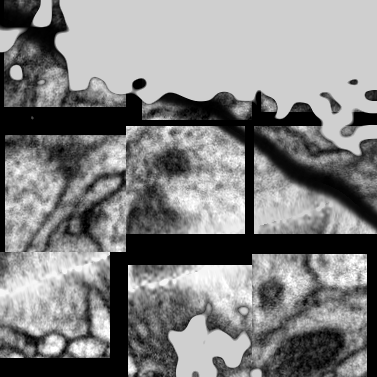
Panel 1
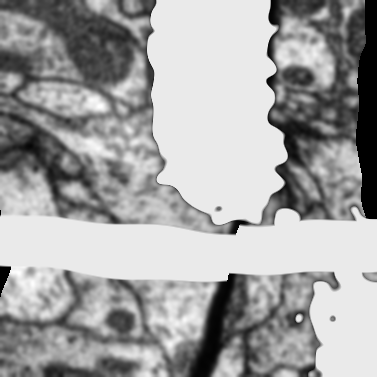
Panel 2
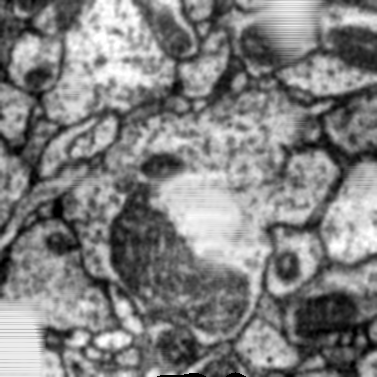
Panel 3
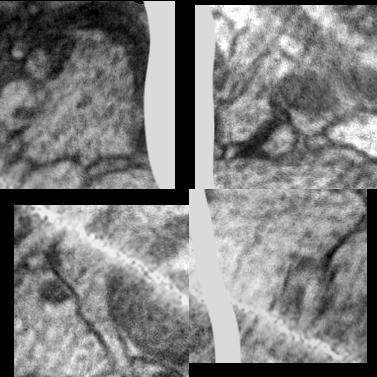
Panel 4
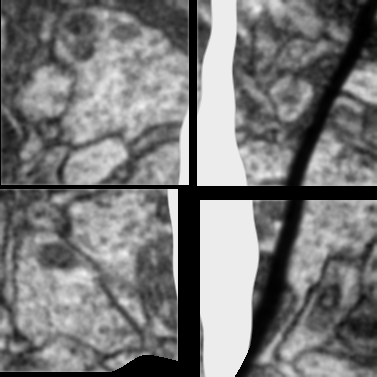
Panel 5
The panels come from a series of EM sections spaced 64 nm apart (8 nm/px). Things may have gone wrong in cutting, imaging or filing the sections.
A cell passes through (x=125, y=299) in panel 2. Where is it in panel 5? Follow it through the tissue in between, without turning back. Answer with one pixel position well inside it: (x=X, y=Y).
(x=334, y=296)

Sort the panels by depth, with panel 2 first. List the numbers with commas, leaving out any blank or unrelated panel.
2, 1, 3, 4, 5

